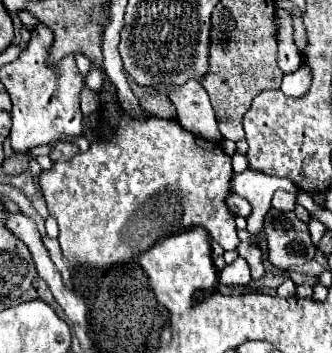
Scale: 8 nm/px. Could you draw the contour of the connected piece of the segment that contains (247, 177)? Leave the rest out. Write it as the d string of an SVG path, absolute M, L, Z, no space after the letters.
M246 170L242 174L236 174L232 178L232 190L252 204L252 216L248 218L248 228L246 228L248 232L262 230L262 220L270 210L270 200L276 190L286 190L290 194L298 192L298 188L290 180L274 178L256 170Z

